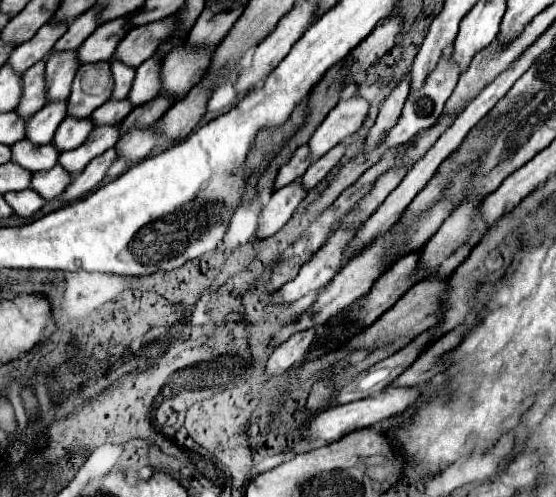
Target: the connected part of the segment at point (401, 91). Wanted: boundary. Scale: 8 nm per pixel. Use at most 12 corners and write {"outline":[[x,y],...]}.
{"outline":[[406,73],[384,99],[378,119],[366,139],[366,149],[378,145],[398,121],[410,93]]}

